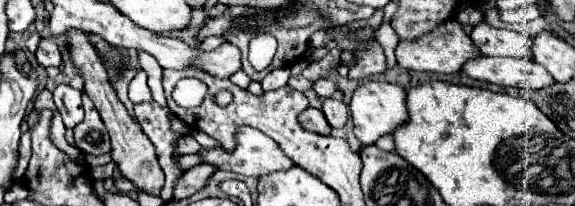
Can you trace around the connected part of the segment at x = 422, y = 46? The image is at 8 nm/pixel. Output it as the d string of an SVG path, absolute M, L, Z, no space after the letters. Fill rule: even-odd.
M450 19L448 23L442 23L440 27L436 27L436 31L420 37L416 43L400 41L396 47L396 59L400 67L410 71L428 71L428 73L458 73L466 61L480 55L482 55L480 49L474 47L474 43L470 41L462 25L454 19Z

